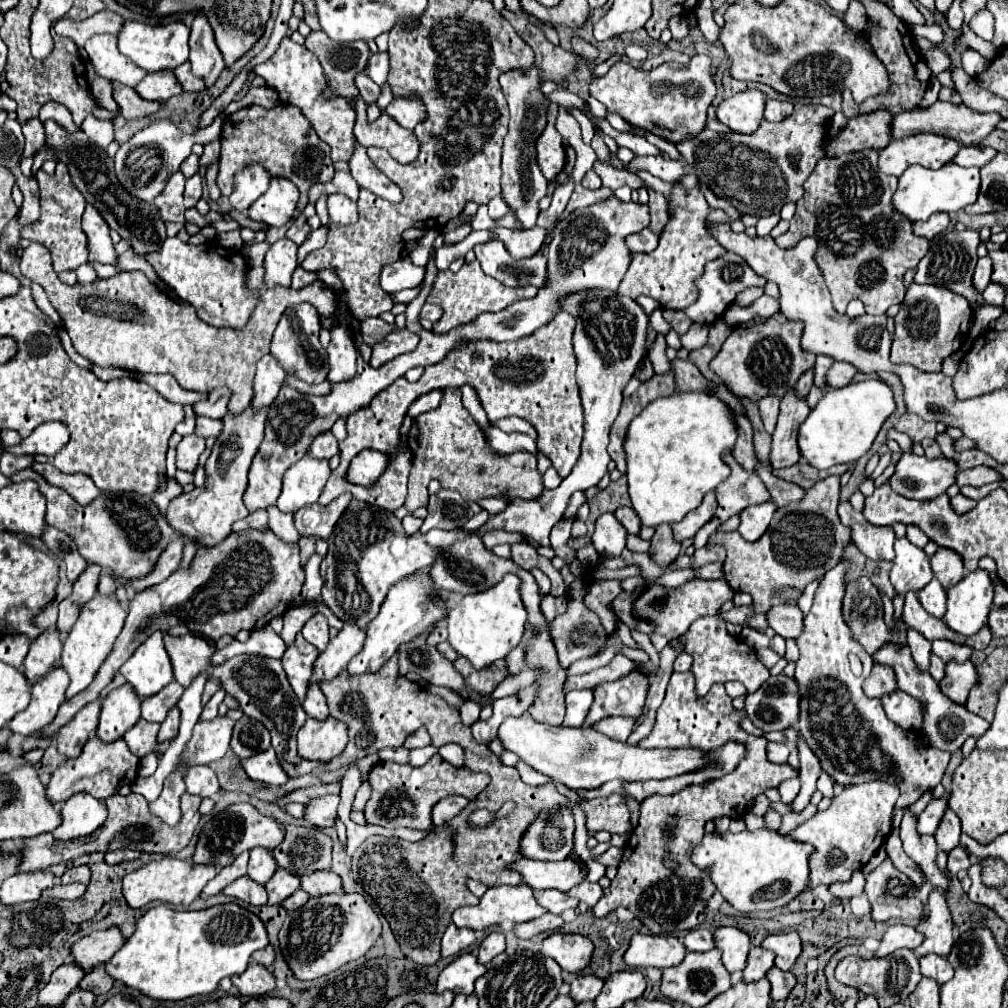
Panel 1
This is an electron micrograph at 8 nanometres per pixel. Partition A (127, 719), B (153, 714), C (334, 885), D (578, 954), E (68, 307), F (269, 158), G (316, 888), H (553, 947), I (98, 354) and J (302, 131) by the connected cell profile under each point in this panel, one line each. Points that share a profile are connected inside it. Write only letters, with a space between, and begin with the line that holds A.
A
B
C G
D H
E I
F J

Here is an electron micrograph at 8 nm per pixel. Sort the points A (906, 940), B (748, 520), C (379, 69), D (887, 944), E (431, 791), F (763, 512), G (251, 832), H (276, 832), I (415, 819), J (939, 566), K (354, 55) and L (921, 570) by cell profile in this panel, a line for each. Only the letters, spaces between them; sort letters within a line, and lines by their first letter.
A D
B F
C
E I
G H
J
K
L

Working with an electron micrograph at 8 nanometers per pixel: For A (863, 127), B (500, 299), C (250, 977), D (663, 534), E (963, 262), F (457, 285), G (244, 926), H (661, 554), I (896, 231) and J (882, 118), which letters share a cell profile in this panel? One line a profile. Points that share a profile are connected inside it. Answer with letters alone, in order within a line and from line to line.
A J
B F
C
D H
E
G
I

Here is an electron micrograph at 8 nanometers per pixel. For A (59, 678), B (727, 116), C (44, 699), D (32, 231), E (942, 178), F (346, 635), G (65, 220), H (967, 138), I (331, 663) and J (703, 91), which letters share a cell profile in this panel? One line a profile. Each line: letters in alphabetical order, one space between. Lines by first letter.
A C
B
D G
E
F I
H
J

